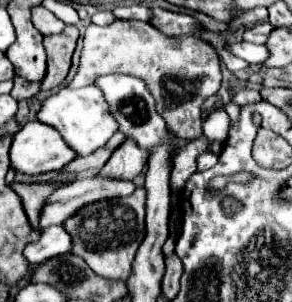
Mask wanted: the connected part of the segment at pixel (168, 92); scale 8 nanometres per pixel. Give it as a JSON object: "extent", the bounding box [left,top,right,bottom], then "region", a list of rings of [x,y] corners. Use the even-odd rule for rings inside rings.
{"extent":[70,19,222,141],"region":[[[120,19],[104,27],[98,27],[94,23],[88,25],[84,33],[80,67],[76,77],[70,81],[70,87],[86,87],[94,83],[96,77],[108,73],[124,73],[144,79],[156,99],[156,109],[164,117],[168,129],[172,129],[176,137],[188,141],[202,135],[200,105],[206,97],[216,95],[222,81],[216,53],[198,37],[170,39],[146,21]]]}

